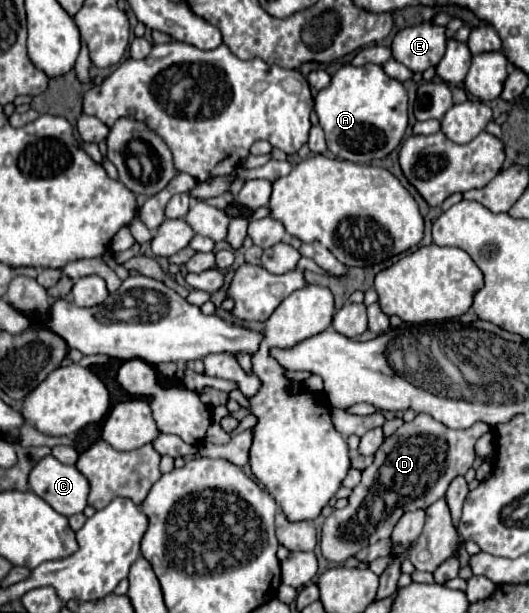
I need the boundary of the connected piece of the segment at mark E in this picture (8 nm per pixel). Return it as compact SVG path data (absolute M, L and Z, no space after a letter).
M422 22L402 28L392 40L392 58L412 72L424 72L436 66L446 52L446 26Z

